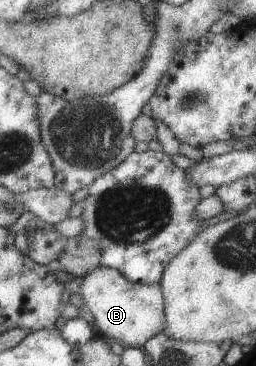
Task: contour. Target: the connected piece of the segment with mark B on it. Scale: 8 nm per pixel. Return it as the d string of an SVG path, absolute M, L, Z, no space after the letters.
M98 267L82 277L80 294L82 304L92 314L98 335L108 341L119 342L125 348L142 348L142 345L164 328L164 304L160 282L142 284L124 278L116 269Z

